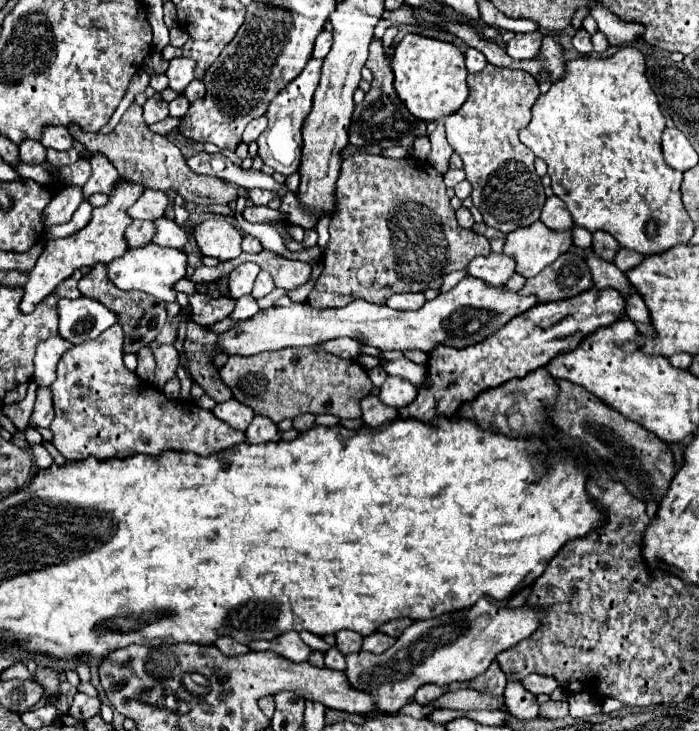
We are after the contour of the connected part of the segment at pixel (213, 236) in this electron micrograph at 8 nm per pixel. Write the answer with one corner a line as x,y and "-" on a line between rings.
209,218
193,226
191,236
203,256
213,256
227,262
241,254
241,232
225,218

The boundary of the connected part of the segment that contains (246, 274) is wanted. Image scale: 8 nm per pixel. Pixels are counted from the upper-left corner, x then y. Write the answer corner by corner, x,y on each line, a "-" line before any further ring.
245,262
245,264
239,264
231,274
229,274
229,296
231,298
241,298
245,294
251,294
251,288
253,288
253,282
259,274
259,266
253,264
253,262

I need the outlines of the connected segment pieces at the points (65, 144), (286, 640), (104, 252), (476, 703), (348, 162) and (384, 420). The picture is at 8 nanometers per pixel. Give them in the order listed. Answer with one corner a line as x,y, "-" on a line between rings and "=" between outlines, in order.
49,126
43,130
41,144
45,148
53,148
53,150
63,152
73,146
73,136
69,134
69,130
65,126
=
285,632
281,636
277,636
275,640
267,642
267,650
279,654
279,656
285,656
289,660
295,660
295,662
305,662
307,656
311,654
309,646
299,638
297,632
=
119,180
115,190
109,194
109,202
101,208
93,208
93,218
81,232
77,232
75,236
63,238
63,240
61,238
59,240
47,240
41,258
37,260
35,268
29,272
27,284
23,286
23,298
21,298
19,310
21,312
33,312
35,306
45,296
49,296
55,290
55,286
59,282
63,282
65,278
69,278
75,270
79,270
83,266
93,268
99,262
109,264
113,258
123,256
127,252
127,242
123,238
123,232
127,230
127,226
131,222
131,218
127,216
127,208
141,196
143,190
145,188
139,186
139,184
=
457,690
457,692
445,692
441,698
433,702
433,706
455,708
455,710
501,710
503,698
501,696
493,698
477,690
=
355,152
351,156
347,156
343,160
343,168
341,168
341,178
337,180
337,210
331,216
331,224
329,224
329,248
323,254
323,272
315,284
315,288
311,290
311,294
307,296
307,304
313,308
337,308
343,304
349,304
357,298
373,302
373,304
385,304
389,300
389,296
397,294
397,292
425,292
427,288
439,288
441,286
441,278
455,272
455,270
463,270
475,256
489,256
491,248
489,248
489,240
485,240
485,236
473,232
473,230
465,230
457,224
455,220
455,210
449,204
449,196
445,194
445,184
443,184
443,174
437,172
429,162
425,160
417,160
417,158
401,158
401,160
393,160
387,156
373,156
369,152
=
367,394
361,400
361,410
363,410
361,420
367,426
375,426
375,428
383,426
383,424
389,424
389,422
393,422
397,418
397,410
385,406
375,394

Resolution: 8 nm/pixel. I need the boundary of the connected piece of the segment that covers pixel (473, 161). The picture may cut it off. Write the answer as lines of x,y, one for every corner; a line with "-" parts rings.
487,64
483,72
467,76
467,102
445,118
447,140
461,156
465,178
471,182
473,206
483,214
483,222
505,234
531,226
539,220
545,204
541,178
535,174
533,152
521,144
519,132
531,120
531,108
537,102
539,86
523,70
497,68

